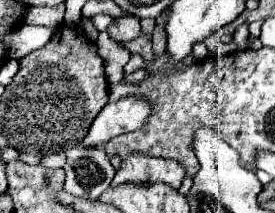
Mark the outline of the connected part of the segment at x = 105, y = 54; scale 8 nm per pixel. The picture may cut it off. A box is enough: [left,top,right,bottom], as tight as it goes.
[96,31,130,83]

